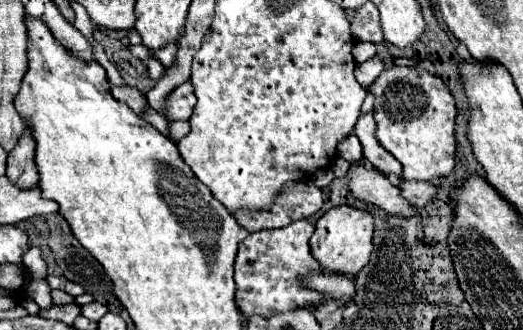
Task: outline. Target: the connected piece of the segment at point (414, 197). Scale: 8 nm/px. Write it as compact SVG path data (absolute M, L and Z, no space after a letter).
M402 179L400 183L402 183L402 187L400 187L402 197L406 197L412 205L424 207L424 205L432 203L434 199L438 199L438 187L432 185L432 183L424 183L424 181L406 181L406 179Z

